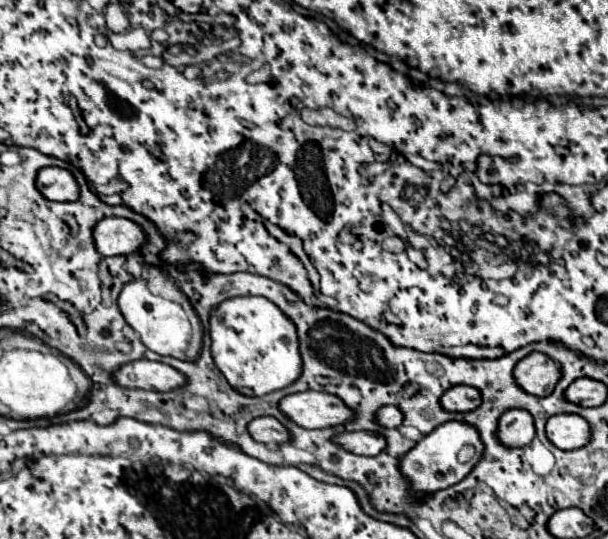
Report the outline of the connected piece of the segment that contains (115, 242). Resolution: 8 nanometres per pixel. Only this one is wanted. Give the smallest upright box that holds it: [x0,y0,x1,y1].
[93,218,145,256]

